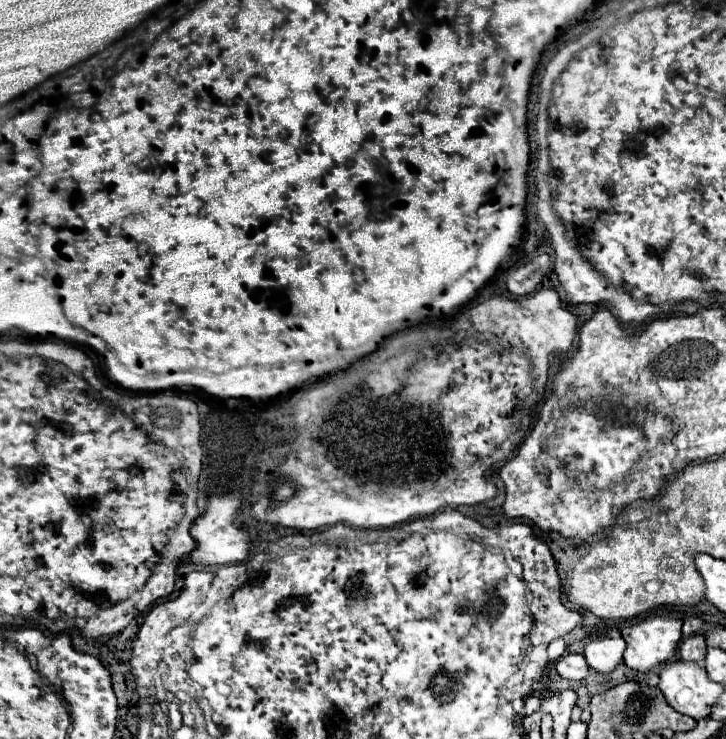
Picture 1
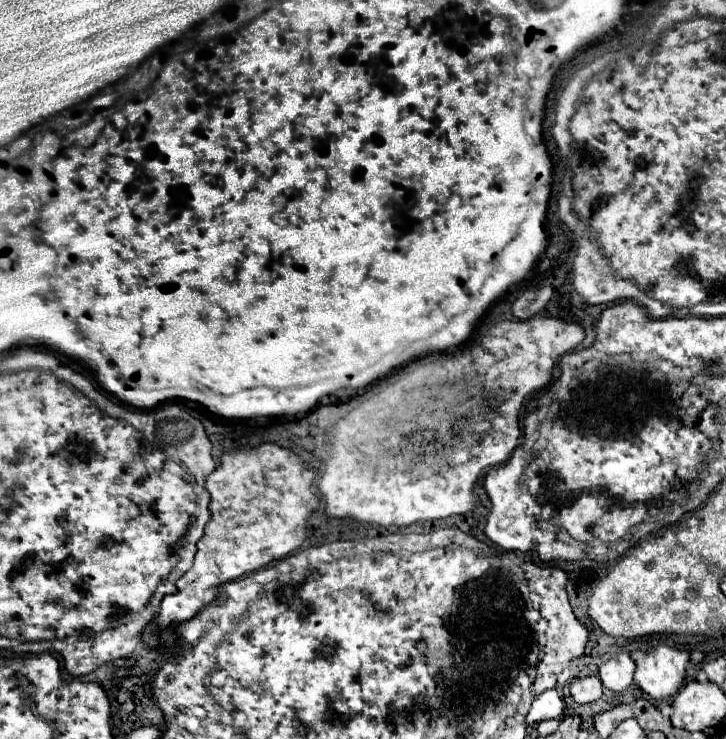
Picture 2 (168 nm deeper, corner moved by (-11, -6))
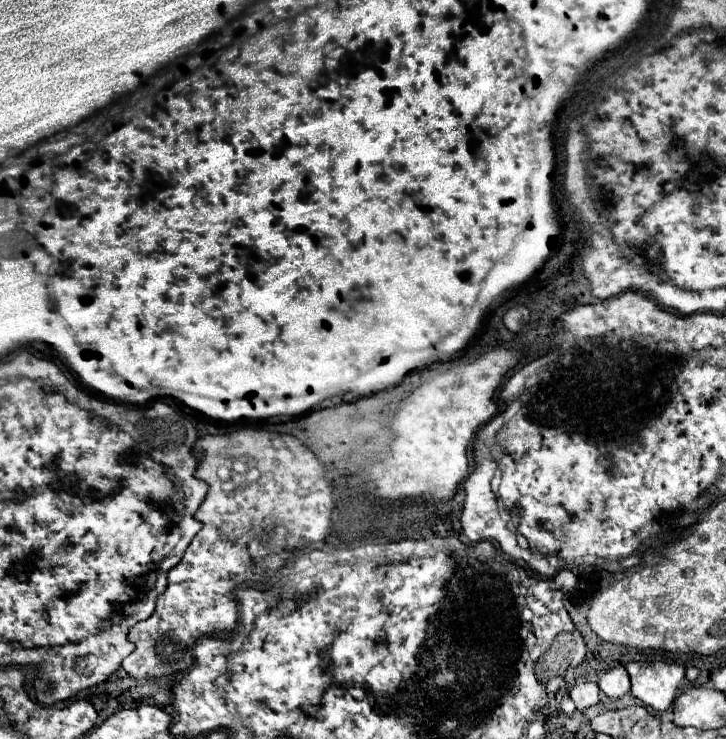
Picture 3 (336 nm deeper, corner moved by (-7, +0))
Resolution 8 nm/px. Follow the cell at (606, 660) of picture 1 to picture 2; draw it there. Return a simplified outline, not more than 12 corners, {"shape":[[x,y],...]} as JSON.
{"shape":[[630,653],[600,665],[600,681],[610,691],[624,691],[636,663]]}

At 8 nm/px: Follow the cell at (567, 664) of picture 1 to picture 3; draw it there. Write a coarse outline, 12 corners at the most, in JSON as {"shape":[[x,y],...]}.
{"shape":[[578,683],[570,699],[578,709],[596,705],[600,689],[596,683]]}

